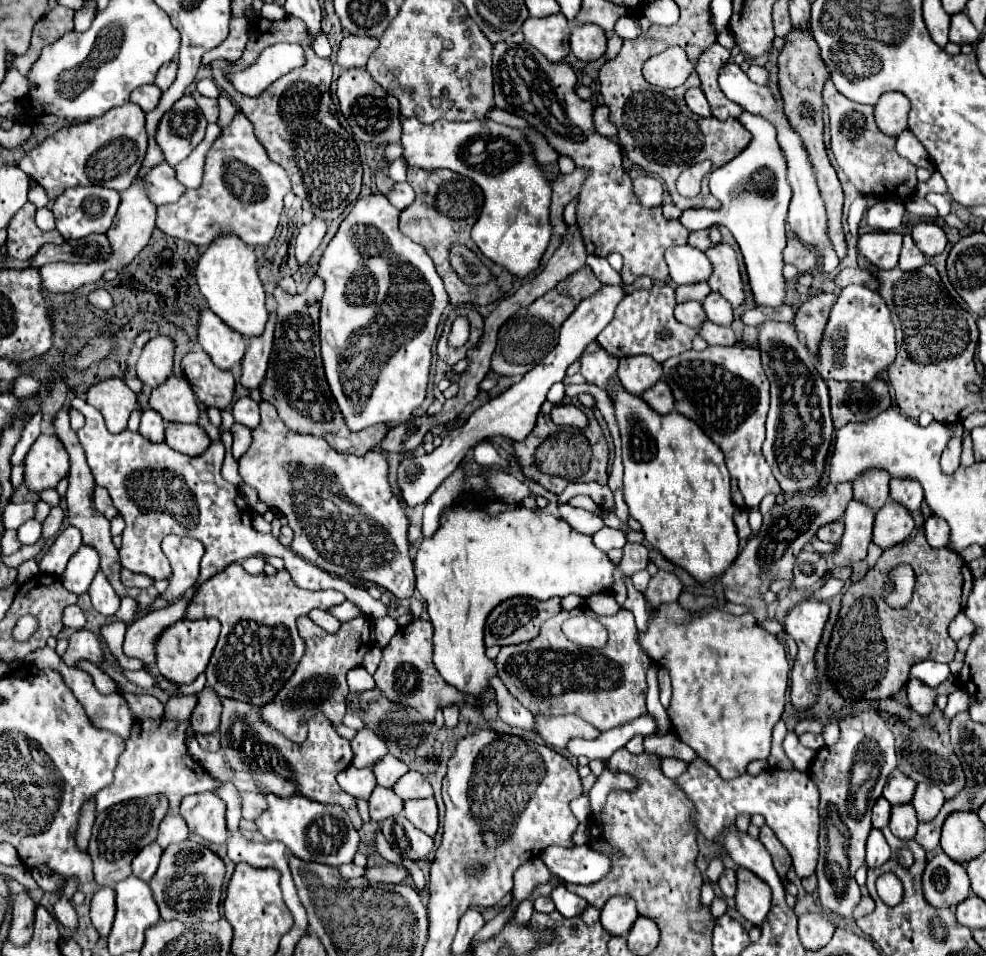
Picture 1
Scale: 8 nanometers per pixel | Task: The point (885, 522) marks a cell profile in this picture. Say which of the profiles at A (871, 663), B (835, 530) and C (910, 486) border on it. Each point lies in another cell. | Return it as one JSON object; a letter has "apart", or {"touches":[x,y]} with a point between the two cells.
{"A":{"touches":[894,546]},"B":"apart","C":{"touches":[901,504]}}

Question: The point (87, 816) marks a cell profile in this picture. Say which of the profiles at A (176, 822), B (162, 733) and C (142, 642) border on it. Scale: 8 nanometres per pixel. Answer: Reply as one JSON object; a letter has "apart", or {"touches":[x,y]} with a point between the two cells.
{"A":"apart","B":{"touches":[95,805]},"C":"apart"}

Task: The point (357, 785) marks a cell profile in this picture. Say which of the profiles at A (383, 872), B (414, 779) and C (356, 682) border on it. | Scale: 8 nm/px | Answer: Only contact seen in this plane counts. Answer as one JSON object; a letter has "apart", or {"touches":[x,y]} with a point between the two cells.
{"A":"apart","B":"apart","C":"apart"}

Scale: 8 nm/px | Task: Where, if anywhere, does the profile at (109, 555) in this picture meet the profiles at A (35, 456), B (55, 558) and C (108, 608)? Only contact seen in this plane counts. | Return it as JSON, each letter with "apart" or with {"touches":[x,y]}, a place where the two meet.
{"A":{"touches":[66,451]},"B":{"touches":[79,532]},"C":{"touches":[109,582]}}

